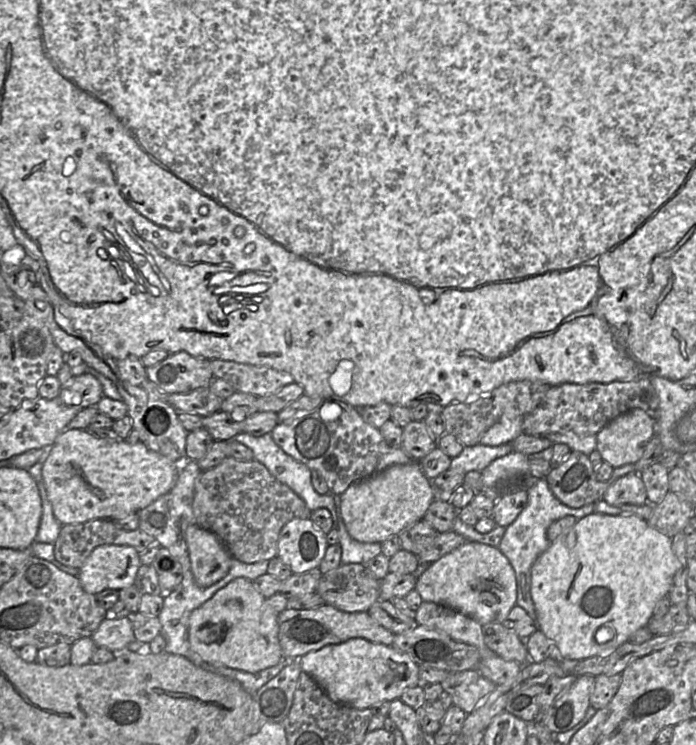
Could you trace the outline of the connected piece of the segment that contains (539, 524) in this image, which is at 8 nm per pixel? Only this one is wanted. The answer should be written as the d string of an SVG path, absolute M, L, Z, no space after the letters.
M545 478L527 489L528 502L518 517L506 527L505 533L497 546L507 557L515 571L517 599L516 605L523 608L536 622L536 611L531 596L531 567L537 557L550 545L546 531L550 524L567 515L574 516L577 520L594 512L595 503L584 505L580 508L571 508L560 502L552 493Z

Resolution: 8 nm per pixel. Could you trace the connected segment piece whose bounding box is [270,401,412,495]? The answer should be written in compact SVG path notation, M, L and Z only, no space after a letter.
M325 401L317 410L303 414L278 423L270 434L285 453L319 472L332 495L341 495L352 483L392 465L412 461L400 447L389 446L379 429L366 423L348 404Z

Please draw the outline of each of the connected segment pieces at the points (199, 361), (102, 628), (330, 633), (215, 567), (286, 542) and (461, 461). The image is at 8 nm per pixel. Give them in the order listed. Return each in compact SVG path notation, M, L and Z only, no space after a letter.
M176 352L146 368L147 378L166 394L208 388L214 377L210 360L187 352Z
M106 617L90 636L95 645L119 653L136 640L130 618Z
M329 604L312 609L285 609L278 614L279 641L283 658L301 658L326 645L339 644L352 638L364 638L391 646L395 634L383 627L366 612L345 612Z
M192 524L185 531L185 540L198 586L211 586L226 576L232 556L214 533Z
M294 518L279 533L277 557L295 574L319 567L328 543L326 535L308 519Z
M512 443L499 446L482 445L464 446L461 453L451 459L449 469L465 475L469 471L481 472L491 462L513 451Z

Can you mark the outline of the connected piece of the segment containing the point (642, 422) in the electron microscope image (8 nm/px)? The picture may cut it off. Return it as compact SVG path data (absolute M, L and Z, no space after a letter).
M635 408L617 416L596 434L596 450L613 468L635 464L654 435L655 419Z

